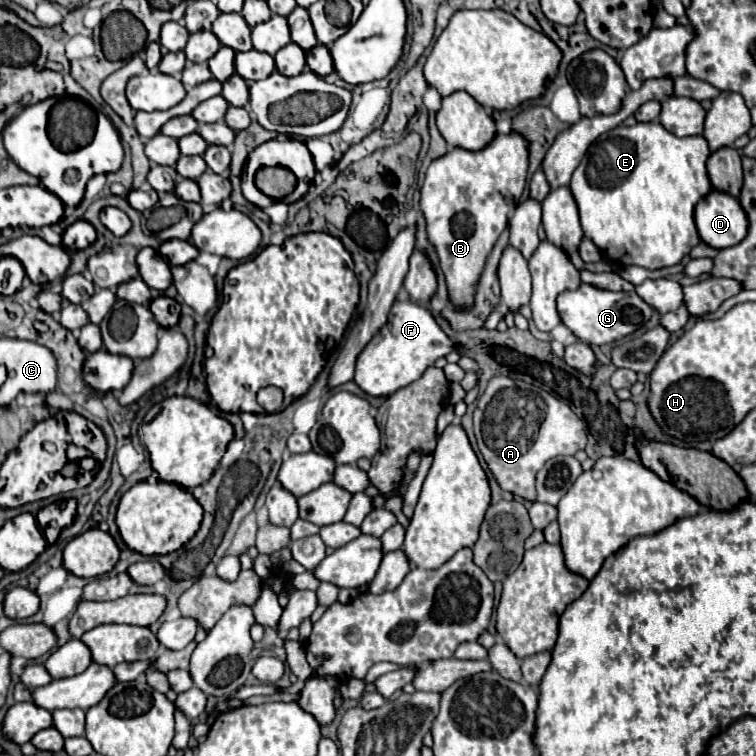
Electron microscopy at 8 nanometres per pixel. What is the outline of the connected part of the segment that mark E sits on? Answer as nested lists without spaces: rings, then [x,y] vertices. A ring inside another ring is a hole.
[[[655,120],[655,122],[647,122],[647,124],[637,122],[635,126],[623,126],[623,124],[621,124],[621,126],[613,128],[611,132],[603,134],[603,136],[587,150],[585,158],[581,160],[581,164],[579,164],[579,168],[575,170],[575,174],[573,174],[573,178],[571,178],[571,184],[569,184],[569,188],[573,186],[573,196],[575,196],[575,202],[577,202],[577,206],[579,206],[579,216],[581,216],[581,226],[583,226],[585,236],[587,236],[589,240],[593,240],[593,244],[601,250],[601,254],[603,254],[607,260],[611,260],[611,262],[615,262],[615,264],[637,264],[637,266],[643,266],[643,268],[647,268],[647,270],[659,270],[659,268],[667,268],[667,266],[679,264],[679,262],[681,262],[685,256],[689,256],[689,252],[701,242],[699,232],[697,232],[697,228],[695,228],[693,210],[695,210],[695,204],[697,204],[703,196],[707,196],[707,192],[711,190],[711,180],[709,180],[707,168],[705,168],[709,154],[711,154],[711,150],[709,150],[709,144],[707,144],[707,140],[705,140],[703,136],[677,138],[675,134],[667,132],[667,130],[663,128],[663,124],[657,122],[657,120]]]

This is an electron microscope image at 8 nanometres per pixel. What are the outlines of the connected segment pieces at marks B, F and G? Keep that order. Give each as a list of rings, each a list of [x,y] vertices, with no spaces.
[[[509,132],[495,134],[495,138],[477,152],[451,148],[447,156],[433,160],[427,168],[421,188],[421,210],[427,220],[429,240],[445,272],[451,300],[459,306],[471,306],[473,302],[475,284],[483,272],[485,260],[507,228],[509,214],[523,194],[527,166],[527,138],[519,132]]]
[[[397,300],[389,314],[389,324],[363,348],[357,358],[355,382],[371,396],[389,396],[399,388],[419,380],[437,358],[453,350],[449,336],[437,324],[433,314],[413,300]]]
[[[579,284],[575,292],[561,292],[557,300],[557,310],[561,322],[583,342],[591,346],[611,344],[623,340],[625,336],[639,330],[645,322],[649,322],[653,308],[637,296],[637,292],[611,292],[591,284]]]

